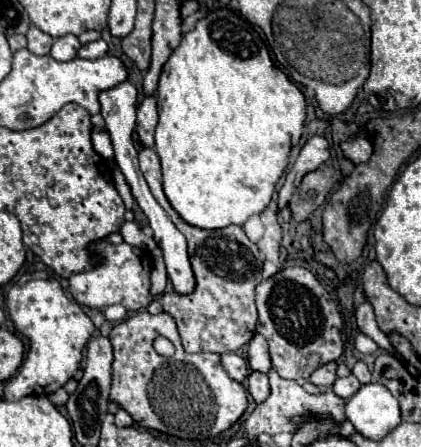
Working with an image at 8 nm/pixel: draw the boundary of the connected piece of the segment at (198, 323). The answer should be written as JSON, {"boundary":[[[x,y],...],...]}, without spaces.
{"boundary":[[[144,147],[138,153],[138,159],[140,159],[140,171],[146,177],[154,199],[162,205],[162,209],[168,213],[168,217],[174,221],[174,225],[188,239],[190,263],[192,263],[194,277],[196,277],[194,293],[180,295],[174,291],[166,291],[162,295],[164,311],[174,317],[182,343],[184,343],[184,349],[188,353],[238,351],[256,333],[258,313],[256,313],[256,305],[254,305],[254,289],[256,289],[256,283],[262,281],[262,263],[264,263],[262,253],[246,237],[244,229],[238,225],[204,231],[204,229],[184,223],[180,219],[180,215],[172,209],[172,205],[168,203],[168,199],[162,191],[162,171],[160,171],[160,159],[158,159],[156,151]]]}

